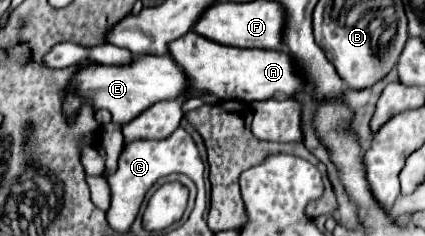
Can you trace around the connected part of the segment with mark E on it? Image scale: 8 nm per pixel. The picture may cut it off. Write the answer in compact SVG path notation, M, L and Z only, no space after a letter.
M141 56L127 66L103 66L103 64L87 66L73 78L73 88L75 94L71 94L65 100L65 112L69 118L73 118L73 114L81 106L79 96L85 96L93 102L95 108L109 110L113 123L125 126L129 124L129 120L135 120L141 112L145 112L153 104L163 100L175 100L177 96L187 94L189 78L183 72L183 68L169 56Z

